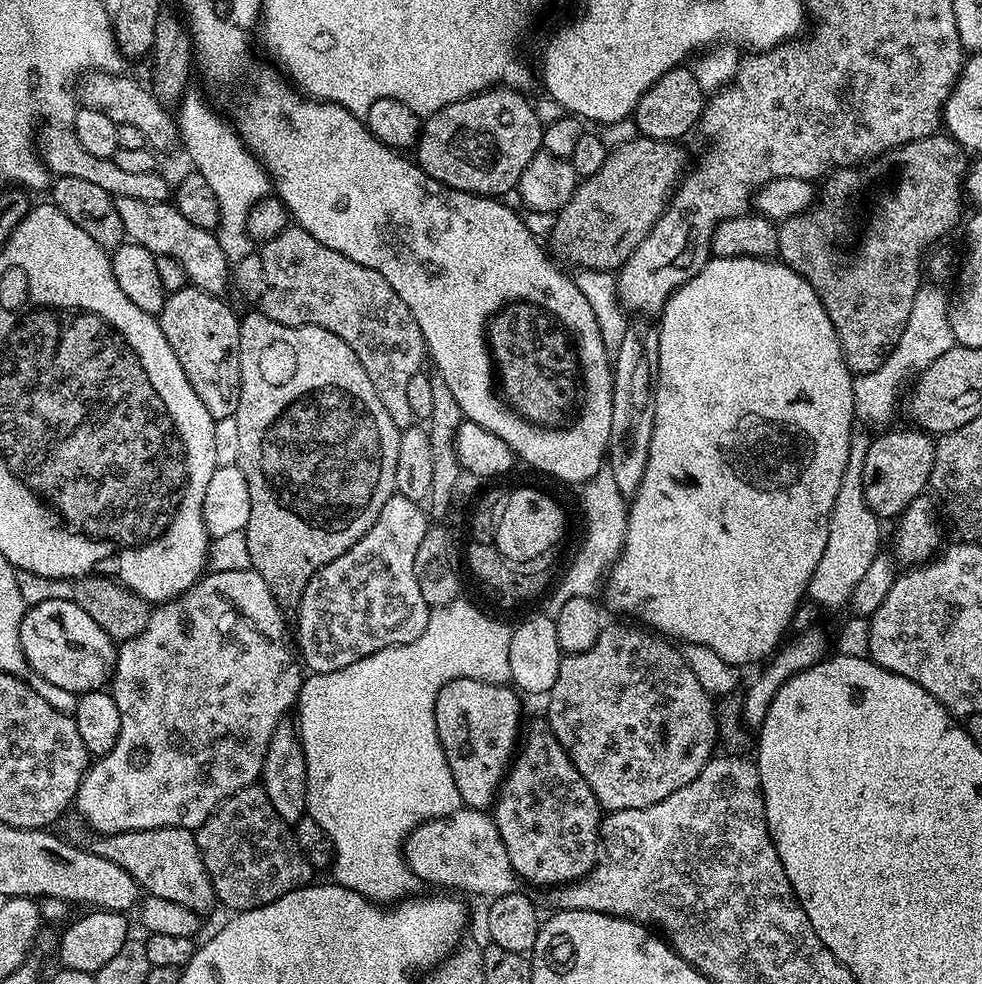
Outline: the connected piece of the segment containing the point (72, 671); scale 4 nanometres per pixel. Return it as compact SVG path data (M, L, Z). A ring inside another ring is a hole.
M72 598L66 600L40 600L36 605L29 607L22 618L22 626L20 627L20 645L24 651L24 656L28 659L28 664L32 668L35 675L41 676L46 682L54 682L54 686L62 686L62 690L70 690L74 693L81 692L99 692L111 681L112 674L116 670L116 653L118 651L117 641L110 638L110 634L106 634L106 630L102 630L102 626L98 626L98 622L94 622L94 618L90 618L90 614L86 614L86 610L82 610L82 606L78 606Z

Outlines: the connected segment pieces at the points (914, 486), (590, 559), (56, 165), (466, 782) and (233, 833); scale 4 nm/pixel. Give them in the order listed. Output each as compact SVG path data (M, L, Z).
M889 430L877 435L870 450L866 450L866 462L862 462L862 490L866 494L866 506L870 506L876 516L899 517L908 504L925 495L929 487L936 446L929 433L923 430L915 431Z
M602 470L582 485L581 492L584 492L580 496L580 504L584 507L584 545L581 546L580 553L573 558L564 581L556 588L556 593L555 588L551 593L553 596L550 608L553 613L562 610L563 604L570 602L570 598L595 597L601 591L602 581L611 572L626 542L630 506L625 496L619 492L613 474L609 470Z
M59 122L45 123L39 129L35 142L40 159L44 161L44 165L48 167L48 171L53 177L82 178L86 182L102 186L102 190L106 190L106 194L110 194L114 198L139 198L142 202L158 202L159 204L165 203L169 199L170 184L168 188L168 180L163 176L163 171L141 170L133 174L133 172L121 170L118 162L89 154L83 148L82 142L78 142L71 127Z
M474 678L451 680L438 690L434 706L436 733L463 807L481 810L493 807L522 736L519 698L517 689L507 683L491 684Z
M259 783L238 790L238 794L222 801L215 812L206 818L206 822L195 829L194 835L217 901L232 908L228 910L233 913L261 908L282 898L282 894L290 894L290 890L307 888L313 883L314 869L298 846L293 829L282 818L278 818L278 810L270 806L268 796Z

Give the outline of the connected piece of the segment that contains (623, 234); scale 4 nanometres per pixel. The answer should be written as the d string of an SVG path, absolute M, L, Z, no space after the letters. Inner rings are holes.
M637 135L636 140L628 140L625 144L613 147L609 151L606 162L602 162L602 170L598 174L583 177L577 183L570 202L560 212L555 213L556 225L552 228L551 251L565 260L563 263L576 264L577 269L589 268L599 272L615 273L638 250L638 246L650 234L656 220L668 207L676 185L681 183L685 175L684 152L679 143L671 140L652 140L649 136Z

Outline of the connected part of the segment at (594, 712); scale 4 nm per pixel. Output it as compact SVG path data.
M605 623L602 634L598 634L598 642L594 646L590 646L590 650L579 652L573 656L565 655L558 666L558 678L554 678L554 686L546 694L546 701L548 700L547 722L554 730L558 742L562 742L570 762L574 762L578 774L582 774L582 778L586 778L586 786L590 786L590 790L594 790L594 798L598 798L601 809L605 813L654 806L658 802L662 802L662 798L670 798L670 794L674 794L674 790L682 790L682 786L686 786L686 782L694 782L694 778L698 778L698 774L702 774L702 770L708 765L709 760L713 759L712 747L716 744L716 732L718 736L718 716L716 720L716 712L712 709L713 697L709 696L706 690L702 690L702 682L698 682L698 678L694 678L694 670L690 670L690 666L684 661L683 651L679 647L673 646L667 639L661 638L643 627L628 624Z

